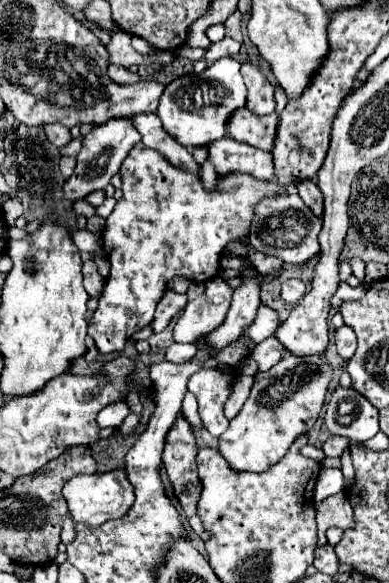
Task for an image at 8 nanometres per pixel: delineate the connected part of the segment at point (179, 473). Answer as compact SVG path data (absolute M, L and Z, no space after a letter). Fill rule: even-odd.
M178 417L170 433L166 435L162 463L186 517L196 515L196 503L202 491L196 473L196 451L198 447L192 435L192 427L184 417Z

